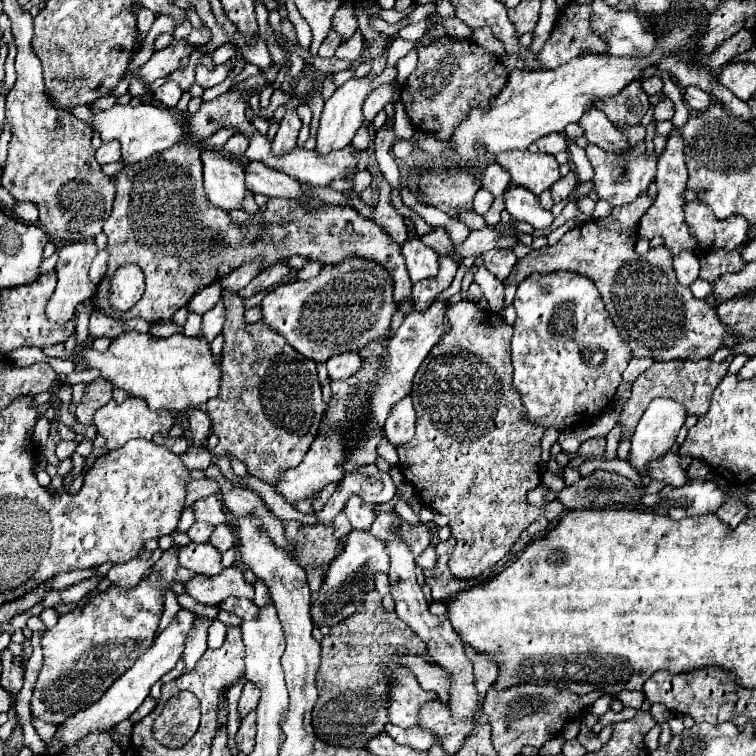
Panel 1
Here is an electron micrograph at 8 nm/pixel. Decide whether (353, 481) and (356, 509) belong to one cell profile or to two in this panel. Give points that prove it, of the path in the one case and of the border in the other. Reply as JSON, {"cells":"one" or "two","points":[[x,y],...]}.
{"cells":"two","points":[[343,511],[343,509],[347,506],[348,500],[353,495],[360,497],[361,499],[363,499],[364,502],[367,502],[368,504],[376,505]]}

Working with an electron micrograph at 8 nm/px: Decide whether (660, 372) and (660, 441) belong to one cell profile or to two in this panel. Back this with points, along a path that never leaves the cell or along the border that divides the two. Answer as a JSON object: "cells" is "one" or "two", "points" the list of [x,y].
{"cells":"two","points":[[631,434],[634,433],[642,414],[648,409],[650,402],[659,397],[668,397],[672,398],[672,400],[683,402],[687,406],[689,415]]}

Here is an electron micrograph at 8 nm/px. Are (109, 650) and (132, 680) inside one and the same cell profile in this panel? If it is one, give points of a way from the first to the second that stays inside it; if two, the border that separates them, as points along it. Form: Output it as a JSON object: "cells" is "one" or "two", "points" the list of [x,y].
{"cells":"two","points":[[85,708],[100,700],[104,692],[107,692],[110,686],[129,670],[129,666]]}

